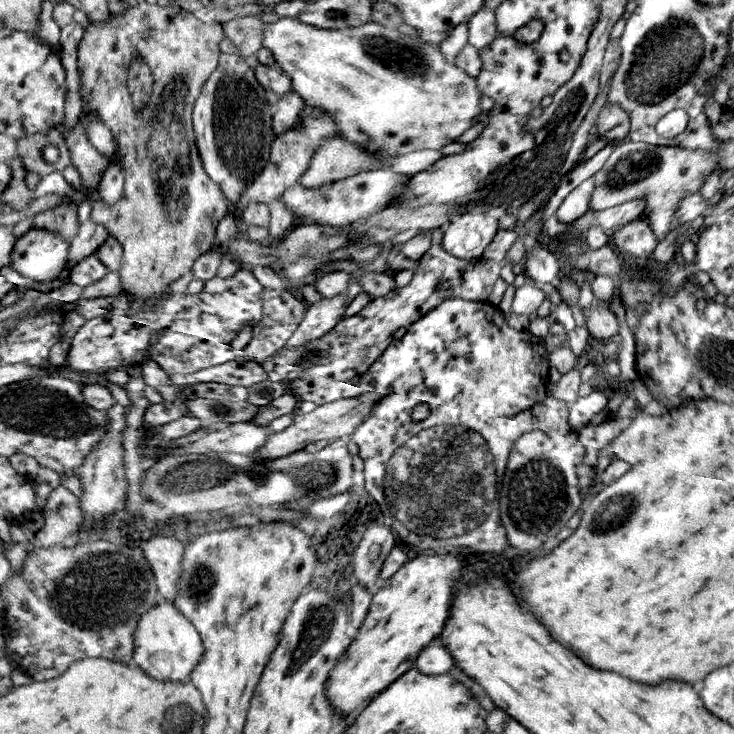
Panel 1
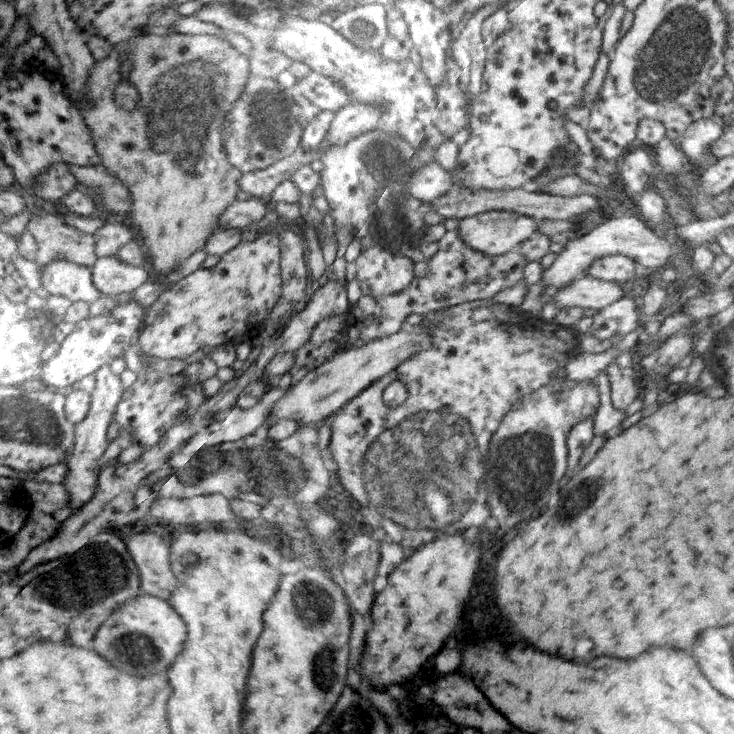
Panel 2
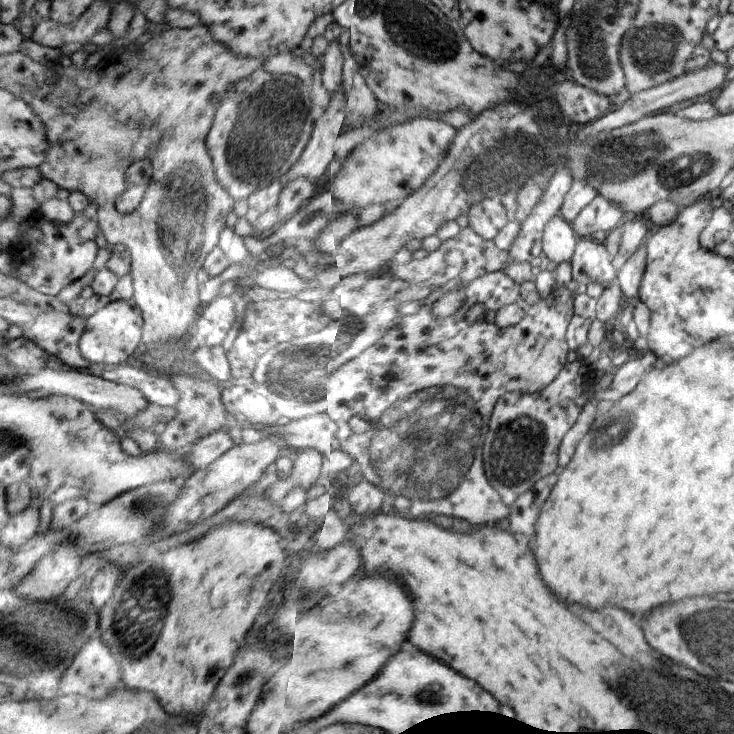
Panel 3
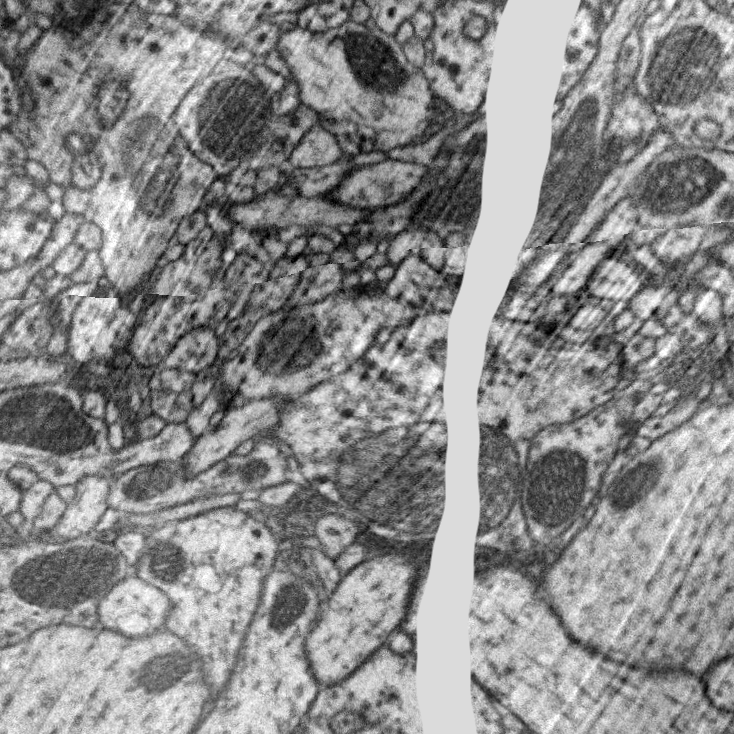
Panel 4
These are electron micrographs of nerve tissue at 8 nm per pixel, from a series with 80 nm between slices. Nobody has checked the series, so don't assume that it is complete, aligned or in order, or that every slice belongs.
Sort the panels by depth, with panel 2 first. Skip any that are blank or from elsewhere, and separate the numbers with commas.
2, 1, 4, 3

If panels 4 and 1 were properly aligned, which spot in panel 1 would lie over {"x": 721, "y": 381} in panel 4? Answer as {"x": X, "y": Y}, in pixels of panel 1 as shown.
{"x": 639, "y": 382}

